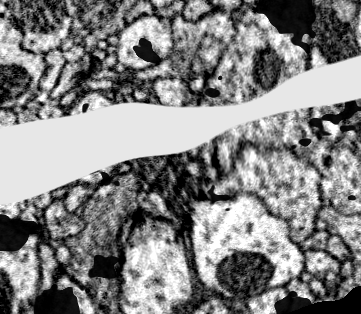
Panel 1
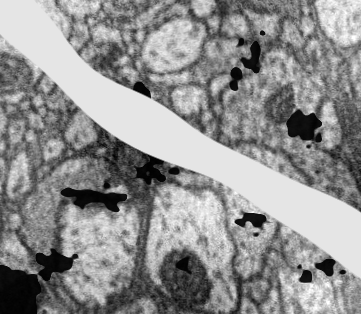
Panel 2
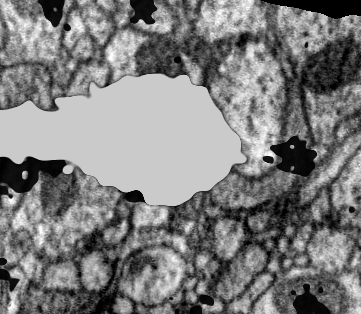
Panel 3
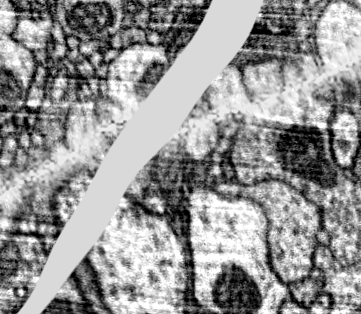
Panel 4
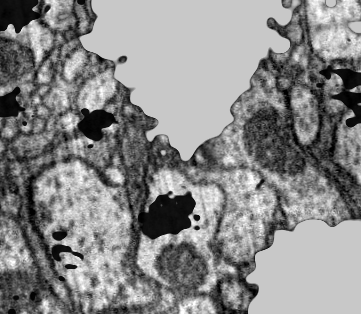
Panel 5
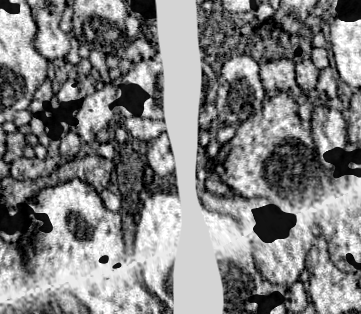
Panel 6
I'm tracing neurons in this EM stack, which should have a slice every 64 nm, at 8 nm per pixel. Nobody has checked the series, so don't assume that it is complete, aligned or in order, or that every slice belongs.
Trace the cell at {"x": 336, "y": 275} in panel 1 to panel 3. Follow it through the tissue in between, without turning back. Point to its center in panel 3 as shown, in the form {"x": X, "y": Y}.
{"x": 100, "y": 24}

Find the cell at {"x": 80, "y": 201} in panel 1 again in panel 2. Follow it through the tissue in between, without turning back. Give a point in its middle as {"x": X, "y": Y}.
{"x": 54, "y": 149}

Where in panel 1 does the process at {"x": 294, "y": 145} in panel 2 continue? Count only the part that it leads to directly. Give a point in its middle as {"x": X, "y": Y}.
{"x": 265, "y": 72}

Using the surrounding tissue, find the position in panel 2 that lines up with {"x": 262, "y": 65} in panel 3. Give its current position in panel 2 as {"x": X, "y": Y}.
{"x": 86, "y": 292}

